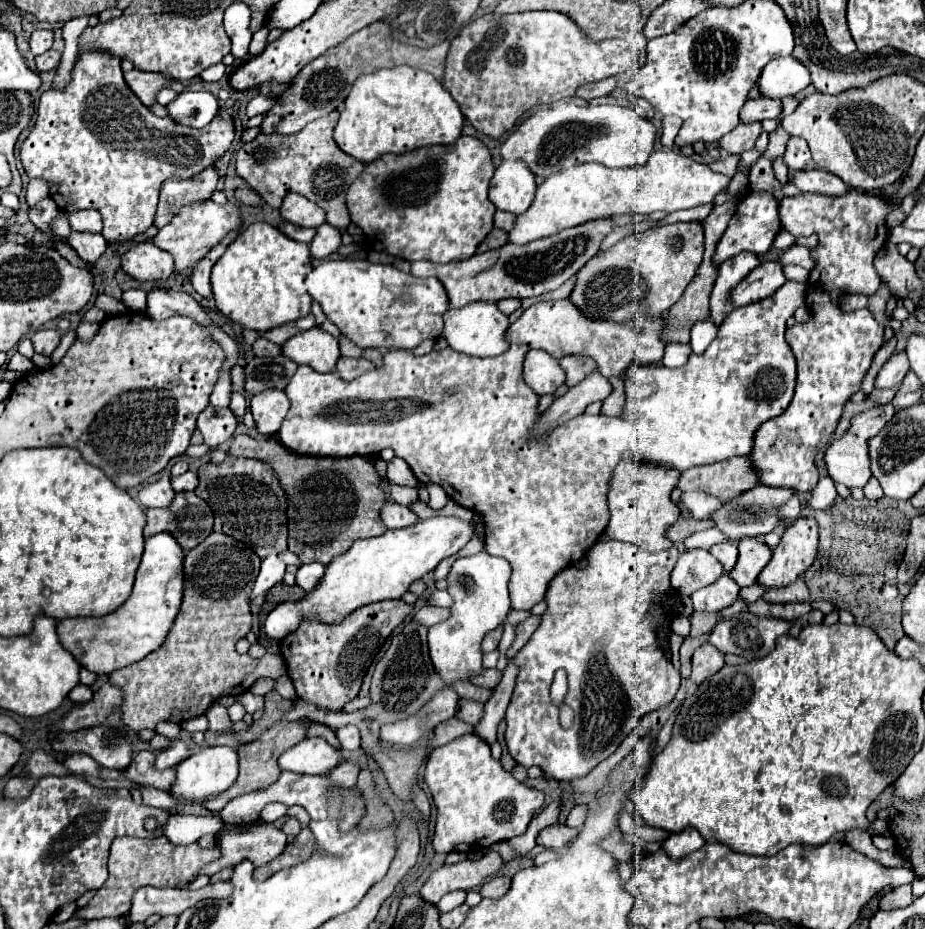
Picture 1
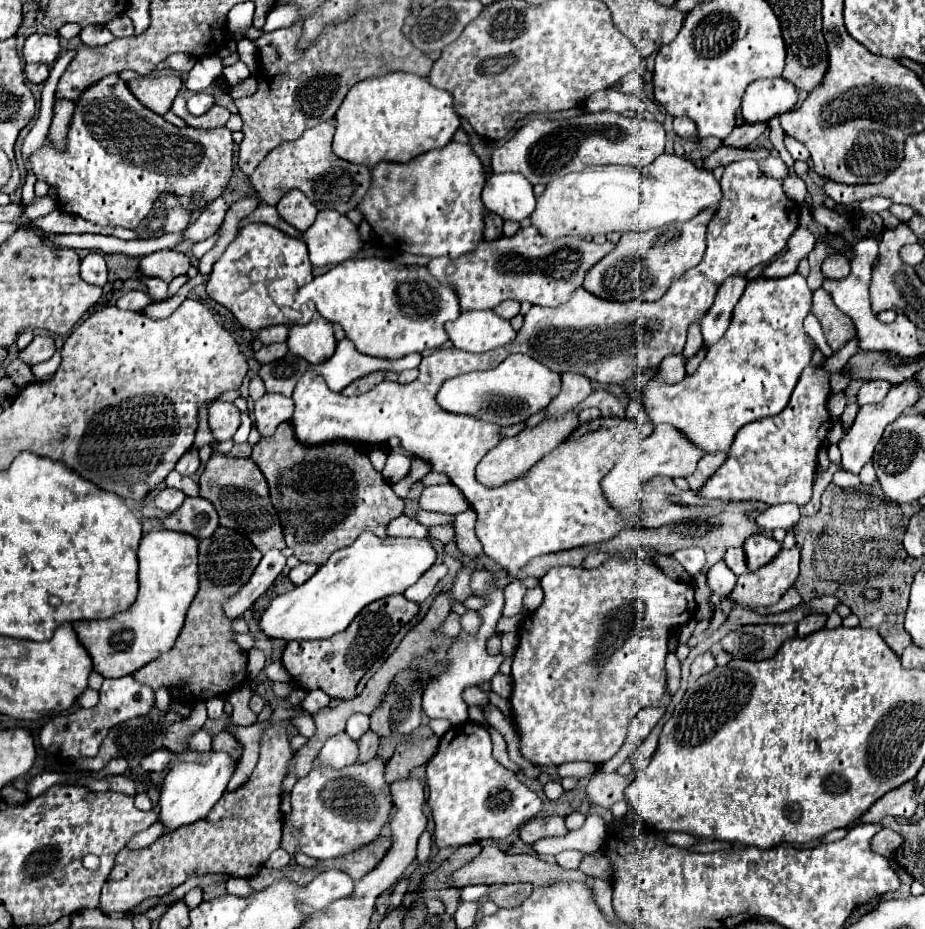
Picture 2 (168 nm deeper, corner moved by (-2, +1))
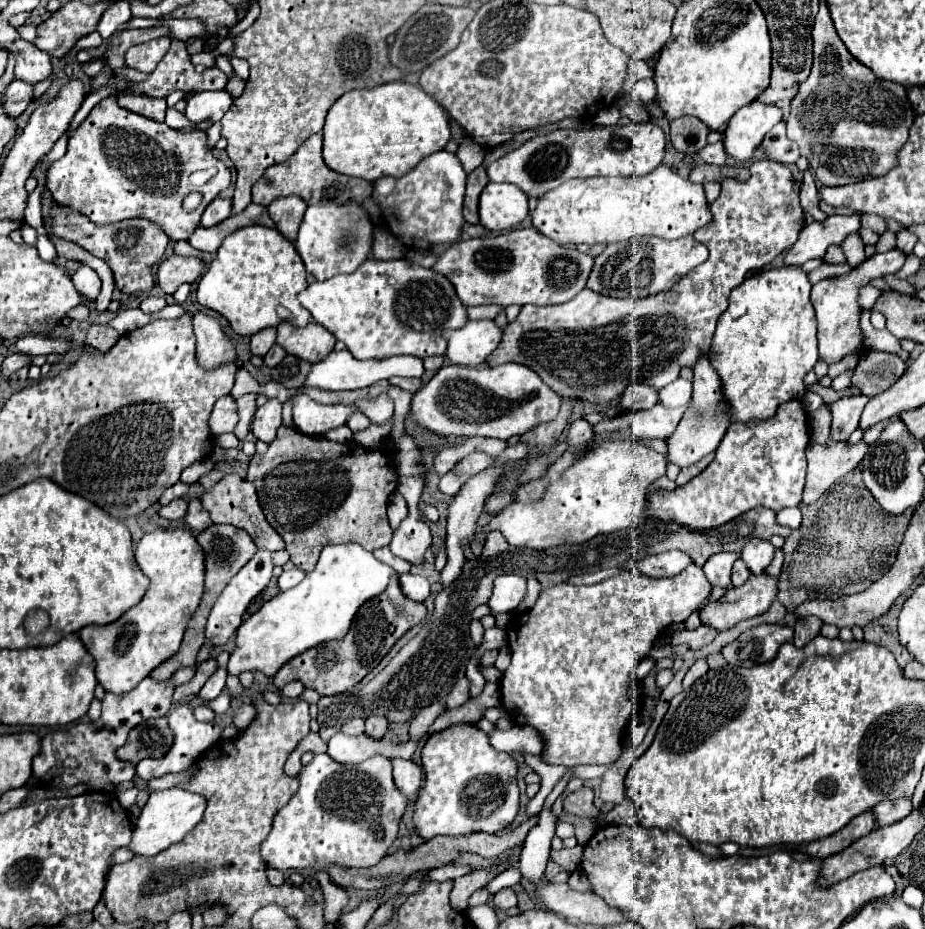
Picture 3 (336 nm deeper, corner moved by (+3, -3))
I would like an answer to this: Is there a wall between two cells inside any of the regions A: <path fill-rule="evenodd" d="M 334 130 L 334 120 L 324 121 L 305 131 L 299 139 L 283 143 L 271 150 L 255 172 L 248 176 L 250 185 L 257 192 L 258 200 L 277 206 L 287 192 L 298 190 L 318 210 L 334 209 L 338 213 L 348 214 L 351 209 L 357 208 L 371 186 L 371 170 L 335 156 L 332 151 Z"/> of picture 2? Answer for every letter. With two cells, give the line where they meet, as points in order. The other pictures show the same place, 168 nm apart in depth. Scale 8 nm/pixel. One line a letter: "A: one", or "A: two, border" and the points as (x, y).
A: one

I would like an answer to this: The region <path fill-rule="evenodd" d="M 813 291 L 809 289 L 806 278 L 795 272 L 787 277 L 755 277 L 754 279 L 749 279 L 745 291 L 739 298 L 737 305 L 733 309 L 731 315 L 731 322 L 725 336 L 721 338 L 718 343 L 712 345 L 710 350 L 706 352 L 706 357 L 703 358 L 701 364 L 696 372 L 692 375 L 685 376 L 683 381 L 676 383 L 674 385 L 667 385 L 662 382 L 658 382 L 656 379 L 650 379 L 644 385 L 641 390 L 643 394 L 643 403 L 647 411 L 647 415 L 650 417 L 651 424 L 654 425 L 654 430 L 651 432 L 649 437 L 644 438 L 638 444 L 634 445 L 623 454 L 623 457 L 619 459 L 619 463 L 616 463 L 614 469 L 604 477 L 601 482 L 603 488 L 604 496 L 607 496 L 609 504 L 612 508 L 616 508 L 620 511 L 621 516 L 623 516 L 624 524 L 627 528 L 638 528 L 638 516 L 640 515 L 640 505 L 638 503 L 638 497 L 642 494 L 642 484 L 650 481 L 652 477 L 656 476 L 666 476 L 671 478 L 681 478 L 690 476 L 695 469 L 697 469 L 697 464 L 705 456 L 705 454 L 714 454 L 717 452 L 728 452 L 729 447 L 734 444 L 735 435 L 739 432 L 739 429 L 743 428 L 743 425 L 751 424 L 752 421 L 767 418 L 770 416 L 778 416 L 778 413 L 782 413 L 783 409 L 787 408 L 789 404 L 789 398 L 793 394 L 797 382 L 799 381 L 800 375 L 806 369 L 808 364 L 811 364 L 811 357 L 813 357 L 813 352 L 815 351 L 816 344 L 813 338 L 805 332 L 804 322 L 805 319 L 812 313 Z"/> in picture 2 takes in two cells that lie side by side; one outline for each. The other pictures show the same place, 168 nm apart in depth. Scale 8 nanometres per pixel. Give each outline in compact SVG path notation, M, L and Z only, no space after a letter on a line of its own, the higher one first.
M795 272L787 277L755 277L749 279L745 291L733 309L731 322L725 336L706 352L696 372L685 376L683 381L667 385L650 379L641 390L643 403L651 424L673 425L705 454L728 452L734 444L735 435L743 425L752 421L778 416L787 408L800 375L811 364L816 344L805 332L805 319L812 313L813 291L806 278Z
M668 424L654 426L651 435L624 453L619 463L616 463L614 469L604 477L601 482L604 496L607 496L612 508L620 511L627 528L638 528L640 515L638 497L642 494L642 484L656 476L686 478L697 469L697 464L704 456L705 451L692 444L692 441L675 426Z

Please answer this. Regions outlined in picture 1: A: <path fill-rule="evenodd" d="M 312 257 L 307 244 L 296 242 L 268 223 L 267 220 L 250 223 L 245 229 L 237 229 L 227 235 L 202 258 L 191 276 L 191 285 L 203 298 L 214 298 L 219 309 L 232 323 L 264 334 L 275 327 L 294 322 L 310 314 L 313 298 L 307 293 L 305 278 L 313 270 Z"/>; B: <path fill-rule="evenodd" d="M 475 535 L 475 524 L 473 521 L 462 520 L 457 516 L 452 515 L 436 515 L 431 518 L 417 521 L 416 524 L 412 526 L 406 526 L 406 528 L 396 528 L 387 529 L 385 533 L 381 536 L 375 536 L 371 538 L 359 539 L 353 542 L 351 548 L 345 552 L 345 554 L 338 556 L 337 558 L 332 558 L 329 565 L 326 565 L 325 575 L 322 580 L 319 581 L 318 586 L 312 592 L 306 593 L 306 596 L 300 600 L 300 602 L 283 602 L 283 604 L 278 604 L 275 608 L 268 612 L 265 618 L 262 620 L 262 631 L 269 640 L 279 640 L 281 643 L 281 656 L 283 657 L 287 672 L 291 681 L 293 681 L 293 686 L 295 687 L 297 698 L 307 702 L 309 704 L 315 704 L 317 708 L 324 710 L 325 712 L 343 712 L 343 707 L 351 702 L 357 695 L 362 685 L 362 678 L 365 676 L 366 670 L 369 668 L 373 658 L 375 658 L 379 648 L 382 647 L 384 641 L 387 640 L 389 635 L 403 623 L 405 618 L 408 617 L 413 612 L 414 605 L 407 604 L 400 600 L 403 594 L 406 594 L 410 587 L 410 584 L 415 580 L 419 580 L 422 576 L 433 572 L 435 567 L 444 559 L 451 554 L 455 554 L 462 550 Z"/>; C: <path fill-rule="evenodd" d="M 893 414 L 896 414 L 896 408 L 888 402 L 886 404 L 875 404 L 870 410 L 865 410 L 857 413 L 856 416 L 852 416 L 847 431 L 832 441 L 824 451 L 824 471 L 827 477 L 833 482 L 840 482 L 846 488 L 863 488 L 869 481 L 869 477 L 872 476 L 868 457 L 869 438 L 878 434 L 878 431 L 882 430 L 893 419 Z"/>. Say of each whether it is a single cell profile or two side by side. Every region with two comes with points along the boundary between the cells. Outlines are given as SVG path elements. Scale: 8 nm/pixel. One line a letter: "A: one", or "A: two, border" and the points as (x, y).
A: two, border (240, 229), (214, 262), (210, 271), (209, 279), (214, 297)
B: two, border (399, 599), (372, 601), (354, 609), (341, 621), (335, 623), (307, 618), (280, 641)
C: one

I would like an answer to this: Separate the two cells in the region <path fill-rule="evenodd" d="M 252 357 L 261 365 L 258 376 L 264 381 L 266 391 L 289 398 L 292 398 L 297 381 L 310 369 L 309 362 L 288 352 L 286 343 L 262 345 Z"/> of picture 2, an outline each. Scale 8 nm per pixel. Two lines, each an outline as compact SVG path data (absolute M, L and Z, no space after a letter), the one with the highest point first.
M272 343L272 345L262 345L259 351L252 353L252 357L263 366L285 357L287 353L286 343Z
M288 352L285 357L261 366L258 376L264 381L267 392L292 398L297 381L308 369L309 362Z

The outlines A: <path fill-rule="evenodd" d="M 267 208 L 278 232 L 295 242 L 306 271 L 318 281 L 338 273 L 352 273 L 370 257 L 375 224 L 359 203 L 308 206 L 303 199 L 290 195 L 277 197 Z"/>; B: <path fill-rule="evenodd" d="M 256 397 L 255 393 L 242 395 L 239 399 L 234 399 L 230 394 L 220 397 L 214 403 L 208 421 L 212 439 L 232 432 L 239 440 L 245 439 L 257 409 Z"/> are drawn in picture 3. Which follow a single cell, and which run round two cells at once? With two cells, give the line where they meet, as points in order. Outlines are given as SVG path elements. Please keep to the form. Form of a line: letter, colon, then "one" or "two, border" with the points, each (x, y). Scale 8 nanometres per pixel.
A: two, border (308, 206), (303, 212), (295, 241)
B: two, border (235, 399), (238, 419), (233, 431)

